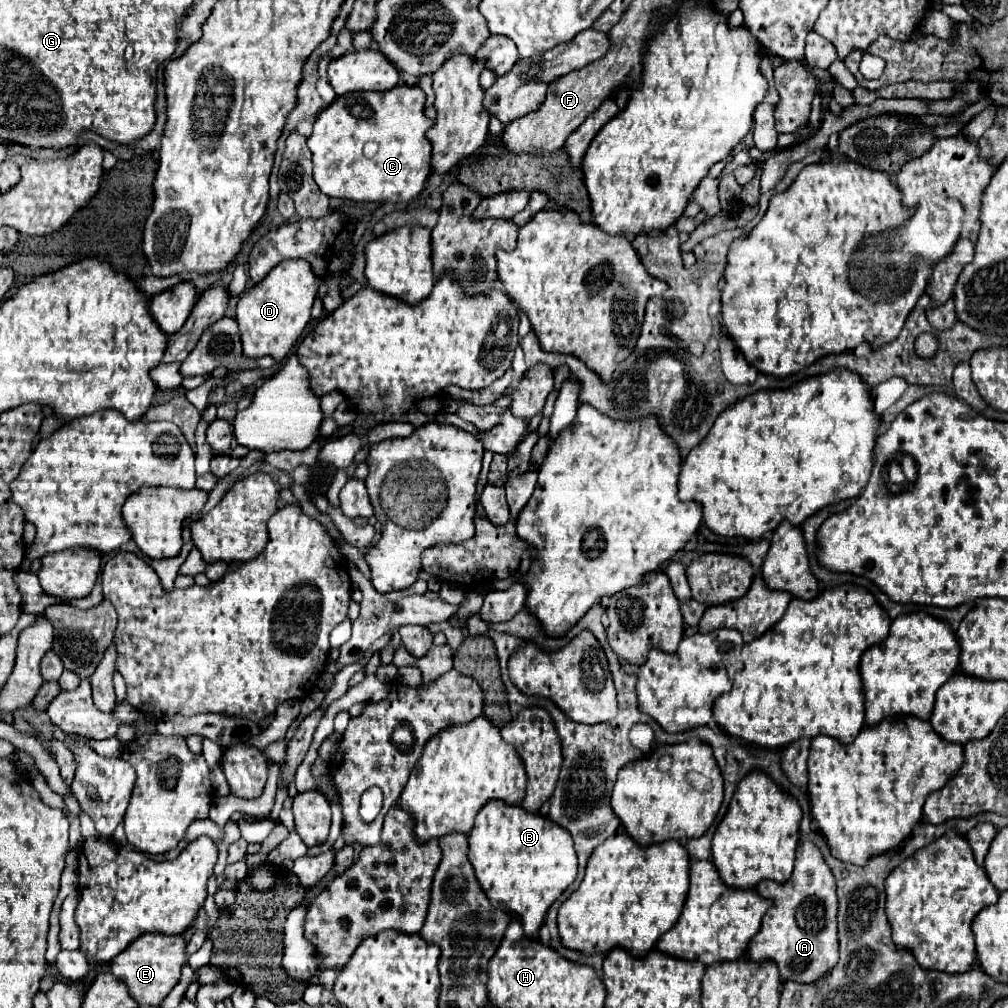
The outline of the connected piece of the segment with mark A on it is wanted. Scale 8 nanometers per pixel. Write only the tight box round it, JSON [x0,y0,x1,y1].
[749,842,839,982]

